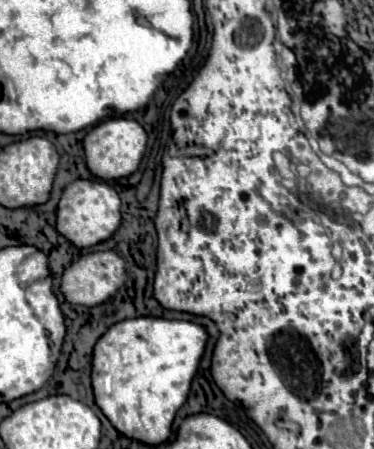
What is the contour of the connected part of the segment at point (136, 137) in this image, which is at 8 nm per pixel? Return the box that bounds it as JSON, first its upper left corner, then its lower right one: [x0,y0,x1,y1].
[82,118,148,180]

